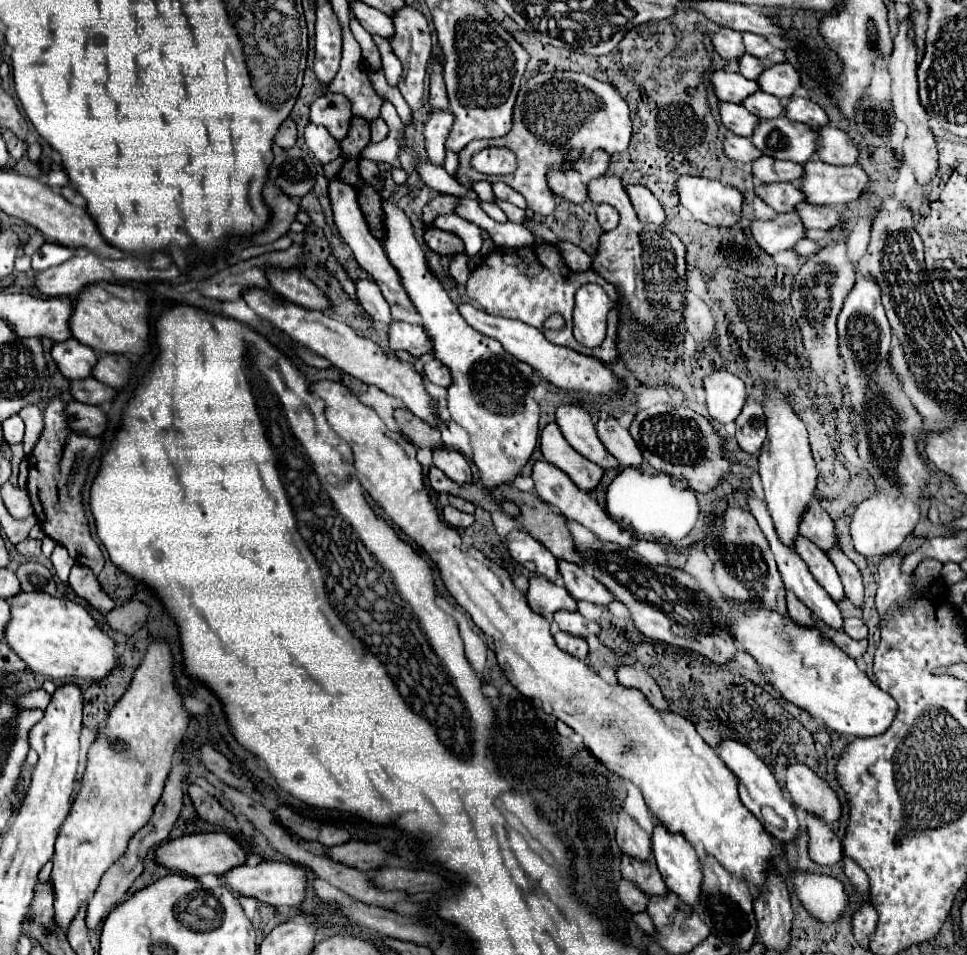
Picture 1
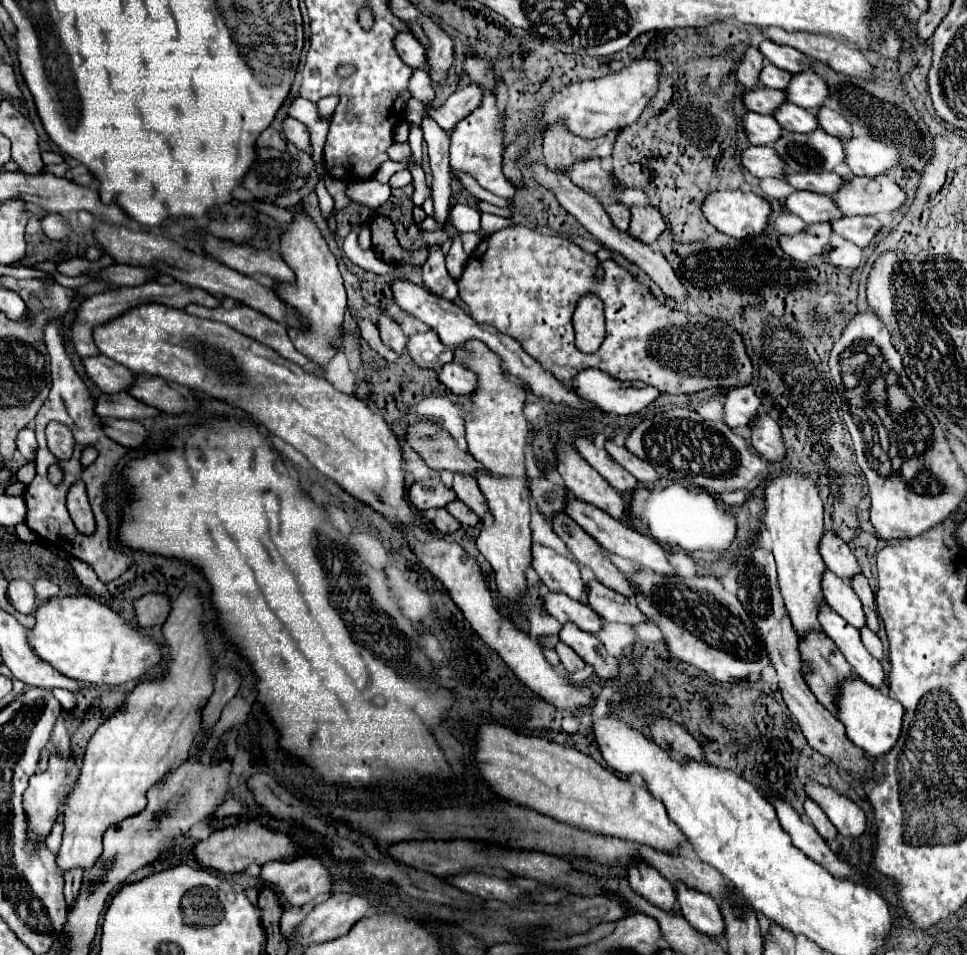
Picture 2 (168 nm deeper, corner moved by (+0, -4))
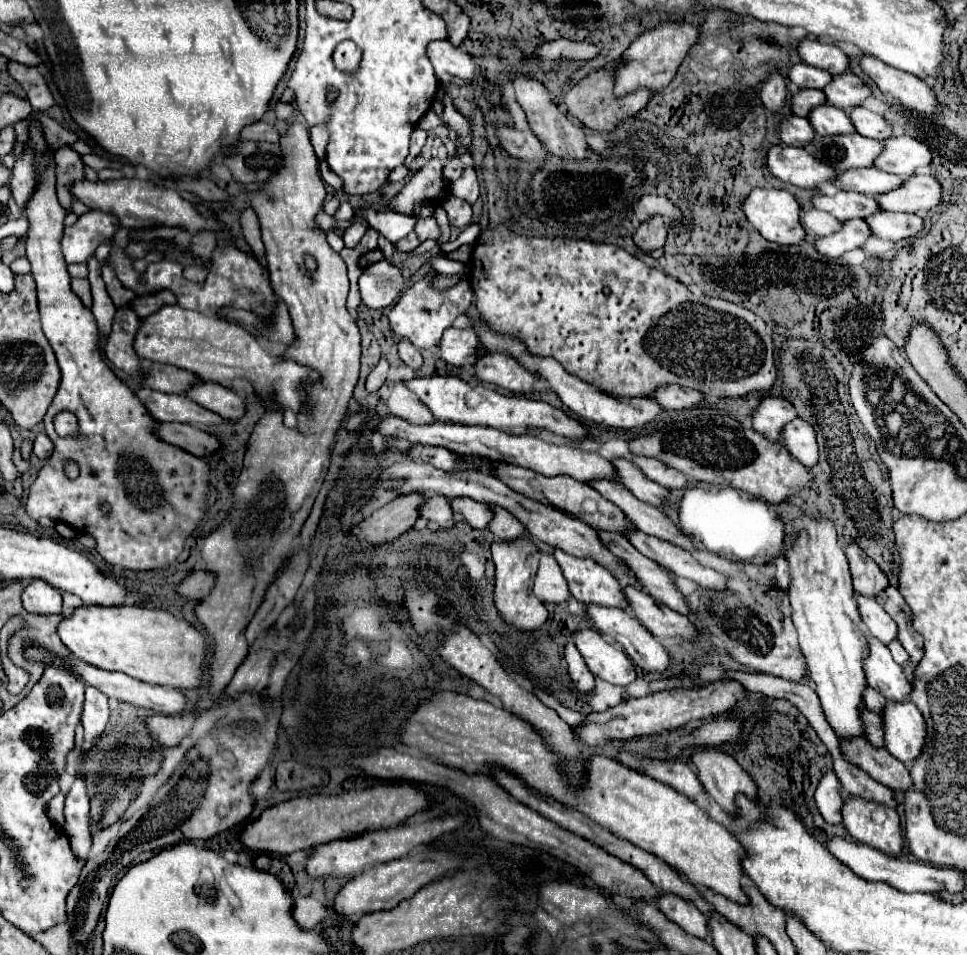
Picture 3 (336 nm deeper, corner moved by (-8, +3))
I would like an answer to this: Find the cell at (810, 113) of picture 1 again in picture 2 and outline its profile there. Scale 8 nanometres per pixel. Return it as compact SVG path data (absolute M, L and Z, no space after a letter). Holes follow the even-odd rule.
M822 107L816 117L820 117L820 127L826 133L830 133L830 135L834 135L838 139L850 139L852 137L852 125L838 111Z

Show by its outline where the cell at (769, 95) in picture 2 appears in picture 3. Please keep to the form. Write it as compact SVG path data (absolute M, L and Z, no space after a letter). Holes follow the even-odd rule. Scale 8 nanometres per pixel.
M802 88L802 90L798 90L798 92L792 96L790 110L792 110L792 114L796 114L796 116L808 116L808 112L810 112L814 106L822 104L822 102L824 102L824 94L822 94L820 90L806 90L806 88Z

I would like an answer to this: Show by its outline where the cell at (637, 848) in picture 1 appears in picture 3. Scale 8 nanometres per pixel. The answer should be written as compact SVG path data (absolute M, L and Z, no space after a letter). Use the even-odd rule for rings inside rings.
M660 892L660 898L656 898L656 904L684 932L698 936L698 938L708 938L706 916L692 902L680 898L672 892Z

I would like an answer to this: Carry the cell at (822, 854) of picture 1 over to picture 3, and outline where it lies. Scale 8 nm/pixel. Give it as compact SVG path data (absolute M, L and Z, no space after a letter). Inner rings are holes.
M828 772L818 788L816 788L816 794L814 794L814 800L816 800L816 806L822 814L822 818L828 822L828 824L842 824L842 796L838 792L838 778L834 772Z

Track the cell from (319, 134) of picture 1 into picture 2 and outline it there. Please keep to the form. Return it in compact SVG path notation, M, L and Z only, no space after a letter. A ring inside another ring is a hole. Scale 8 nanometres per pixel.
M286 117L282 121L282 131L286 135L286 139L290 143L294 143L298 149L310 153L310 133L308 133L308 127L304 127L300 121L292 119L292 117Z

